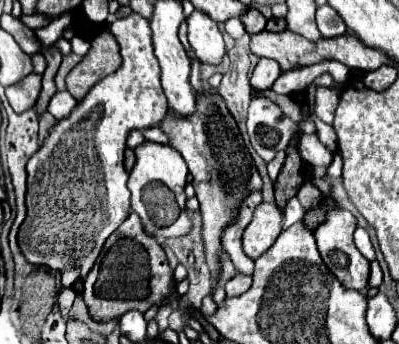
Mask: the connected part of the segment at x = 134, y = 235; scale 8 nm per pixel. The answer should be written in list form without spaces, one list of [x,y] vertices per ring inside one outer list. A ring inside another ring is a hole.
[[[131,212],[127,220],[107,238],[107,244],[103,246],[99,260],[95,260],[95,266],[85,278],[83,292],[91,316],[97,320],[111,320],[123,316],[129,310],[147,312],[151,304],[161,304],[171,286],[173,286],[173,270],[167,264],[161,244],[153,236],[147,236],[139,216]],[[115,292],[119,300],[113,298]]]

